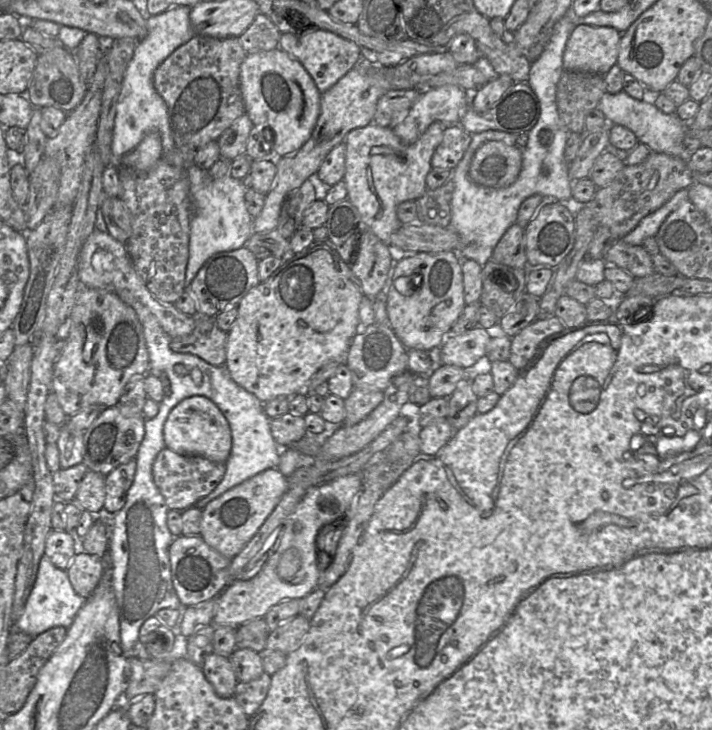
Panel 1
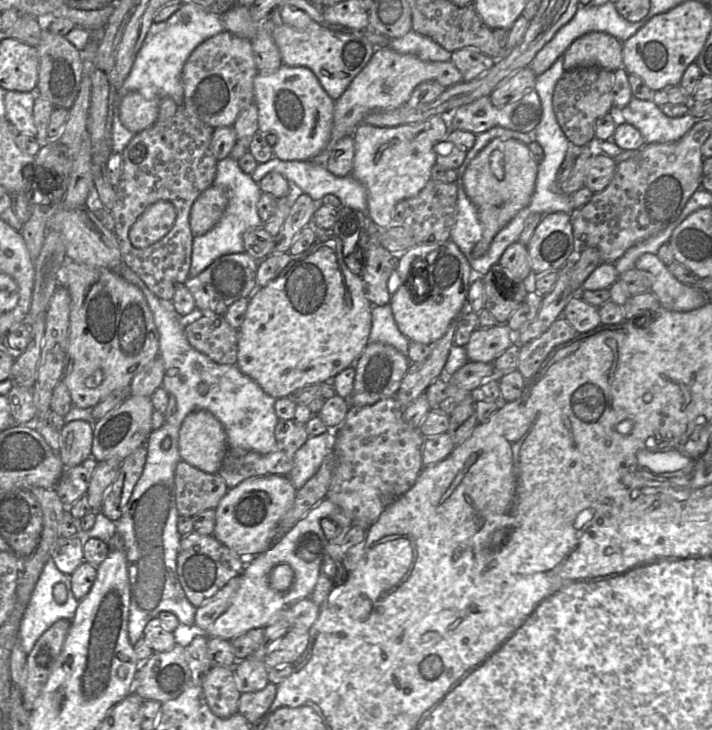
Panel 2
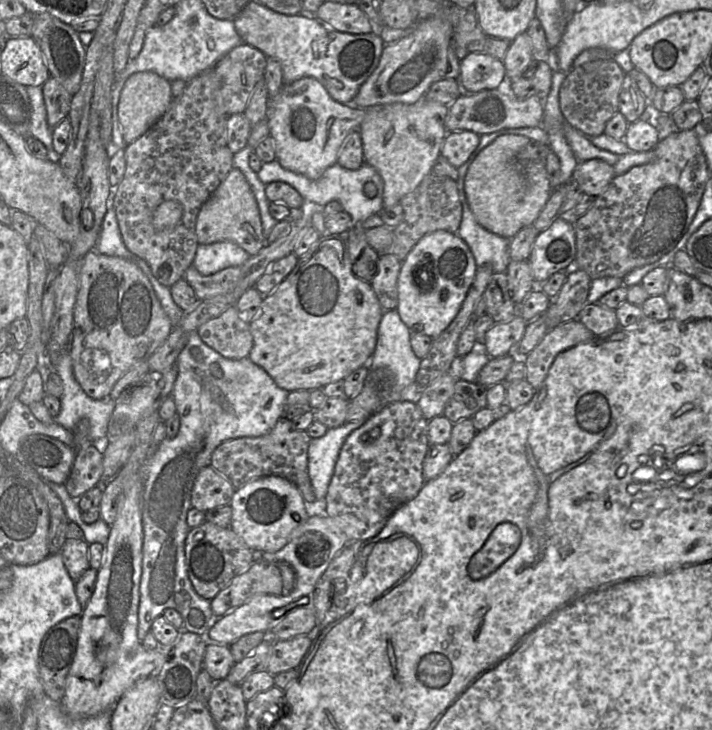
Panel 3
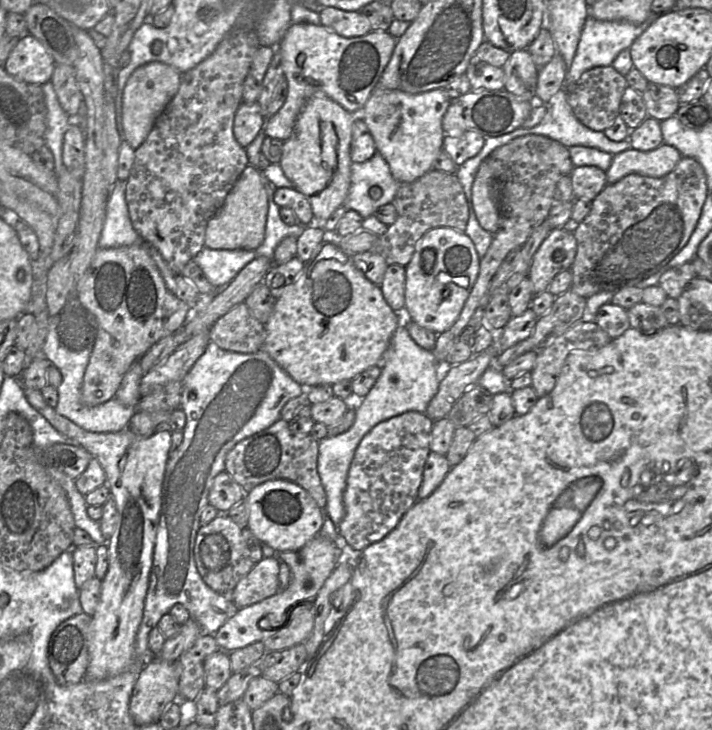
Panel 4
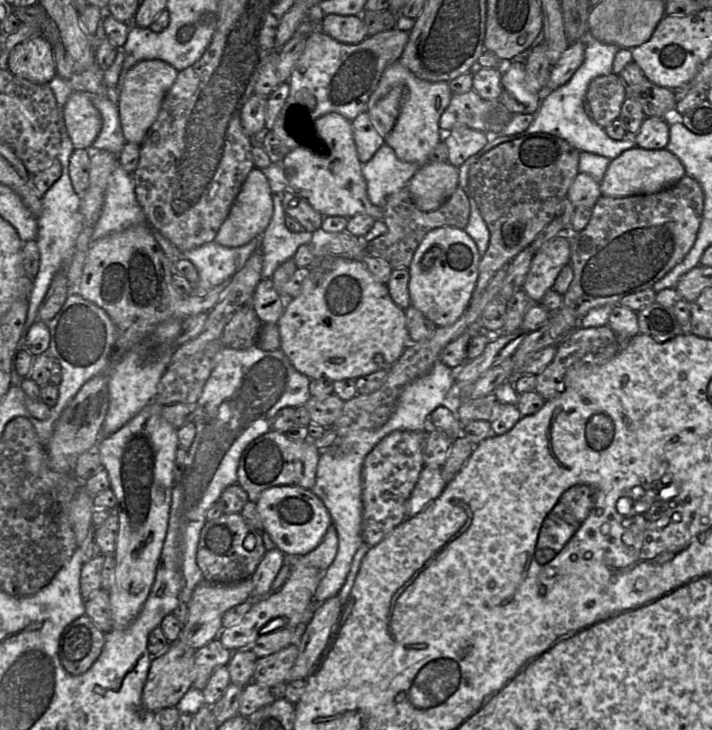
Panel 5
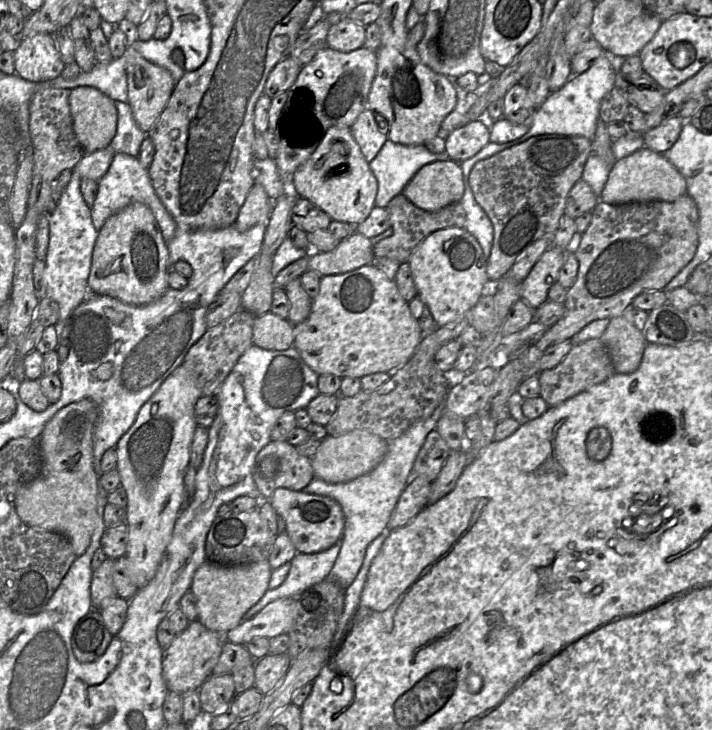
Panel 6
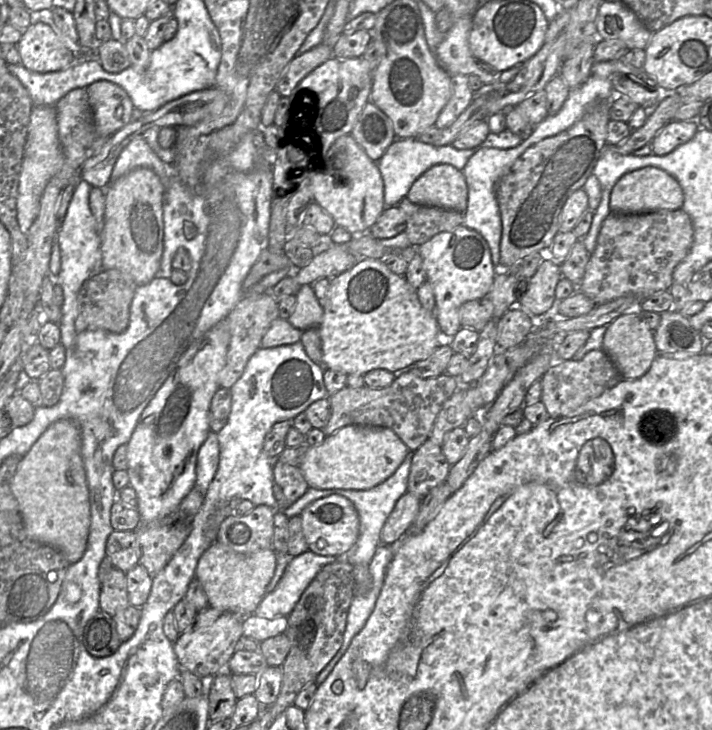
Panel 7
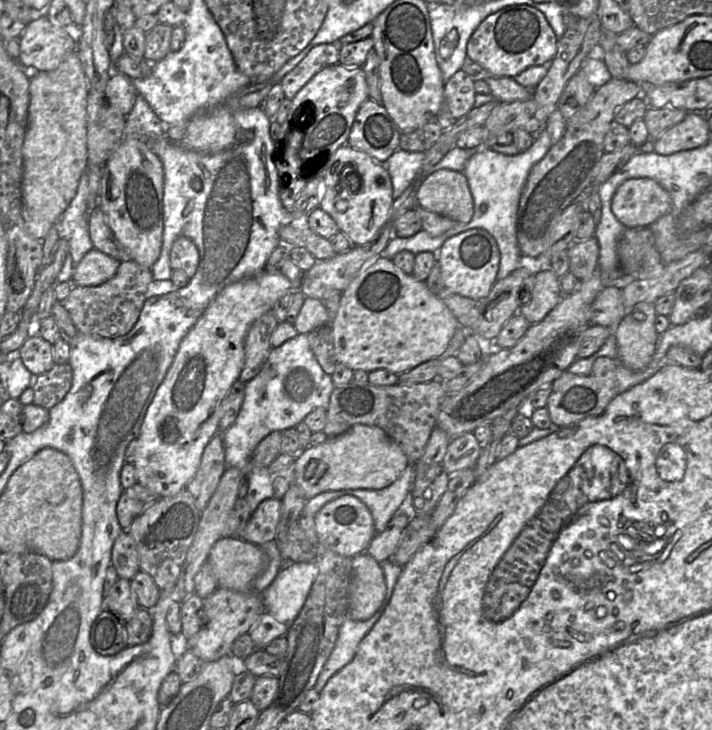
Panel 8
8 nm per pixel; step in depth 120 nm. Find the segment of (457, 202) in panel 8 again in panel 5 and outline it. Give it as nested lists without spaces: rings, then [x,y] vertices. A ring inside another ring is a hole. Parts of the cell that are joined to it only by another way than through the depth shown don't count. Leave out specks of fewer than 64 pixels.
[[[427,162],[419,167],[407,184],[415,206],[423,212],[440,208],[459,184],[459,170],[449,162]]]

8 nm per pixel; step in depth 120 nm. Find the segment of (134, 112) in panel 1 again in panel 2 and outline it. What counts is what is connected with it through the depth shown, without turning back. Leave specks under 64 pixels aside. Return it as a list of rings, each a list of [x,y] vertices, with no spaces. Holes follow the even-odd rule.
[[[194,3],[182,4],[179,9],[163,22],[153,22],[139,49],[131,70],[115,96],[112,118],[111,149],[122,154],[136,135],[126,129],[119,117],[119,99],[129,92],[139,92],[147,99],[172,98],[177,105],[183,102],[182,70],[193,50],[205,40],[225,30],[220,15],[205,11]]]

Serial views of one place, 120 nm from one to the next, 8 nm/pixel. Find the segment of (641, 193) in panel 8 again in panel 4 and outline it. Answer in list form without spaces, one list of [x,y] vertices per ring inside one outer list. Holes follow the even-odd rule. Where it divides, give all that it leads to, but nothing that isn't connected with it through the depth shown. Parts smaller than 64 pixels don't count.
[[[666,143],[651,151],[630,148],[614,156],[606,172],[607,182],[613,184],[632,173],[663,177],[676,167],[682,157],[675,147]]]

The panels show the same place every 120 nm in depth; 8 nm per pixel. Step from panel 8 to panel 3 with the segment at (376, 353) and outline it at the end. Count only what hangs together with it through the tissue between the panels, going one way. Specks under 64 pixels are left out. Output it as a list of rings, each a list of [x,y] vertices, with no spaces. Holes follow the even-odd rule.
[[[325,235],[321,237],[305,255],[299,257],[295,268],[286,277],[286,279],[271,294],[264,296],[258,316],[250,323],[253,347],[248,358],[253,363],[263,368],[278,387],[288,392],[297,390],[312,391],[318,388],[322,389],[330,383],[343,381],[356,369],[369,364],[376,347],[378,326],[384,312],[385,310],[383,310],[380,305],[370,283],[361,280],[353,273],[348,246],[346,243],[346,236]]]

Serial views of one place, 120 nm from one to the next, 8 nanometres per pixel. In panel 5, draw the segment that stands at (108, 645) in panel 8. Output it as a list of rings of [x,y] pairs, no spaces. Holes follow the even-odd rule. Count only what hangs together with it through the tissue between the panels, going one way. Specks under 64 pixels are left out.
[[[84,614],[62,632],[58,647],[59,660],[69,674],[82,675],[100,656],[104,644],[105,633]]]

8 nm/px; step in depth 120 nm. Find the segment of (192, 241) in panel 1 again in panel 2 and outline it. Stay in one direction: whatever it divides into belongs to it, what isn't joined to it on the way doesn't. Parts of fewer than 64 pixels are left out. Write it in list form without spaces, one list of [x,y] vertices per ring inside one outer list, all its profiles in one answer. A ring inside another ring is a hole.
[[[227,157],[218,161],[213,186],[226,191],[228,205],[219,222],[210,231],[204,235],[194,237],[189,277],[196,277],[222,256],[245,252],[243,242],[244,232],[251,228],[264,226],[257,209],[257,203],[262,191],[259,184],[252,179],[251,175],[242,171],[238,160]]]

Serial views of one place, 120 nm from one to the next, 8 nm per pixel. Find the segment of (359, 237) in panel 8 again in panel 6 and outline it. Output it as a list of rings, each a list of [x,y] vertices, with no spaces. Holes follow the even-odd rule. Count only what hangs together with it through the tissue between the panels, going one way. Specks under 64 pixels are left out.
[[[333,126],[325,132],[322,143],[311,158],[295,171],[293,187],[299,197],[309,200],[333,221],[356,226],[375,207],[378,183],[350,127]]]

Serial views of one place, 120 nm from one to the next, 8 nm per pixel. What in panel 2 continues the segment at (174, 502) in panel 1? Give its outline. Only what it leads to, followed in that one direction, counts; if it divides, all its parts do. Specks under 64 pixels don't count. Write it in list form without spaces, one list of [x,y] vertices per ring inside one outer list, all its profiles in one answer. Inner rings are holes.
[[[183,460],[176,465],[174,480],[179,515],[189,517],[215,509],[229,490],[218,474],[203,472]]]

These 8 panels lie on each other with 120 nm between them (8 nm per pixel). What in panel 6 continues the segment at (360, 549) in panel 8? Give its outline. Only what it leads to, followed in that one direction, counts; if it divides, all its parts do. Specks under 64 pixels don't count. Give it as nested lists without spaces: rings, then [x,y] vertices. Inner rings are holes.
[[[278,488],[273,492],[269,502],[282,520],[284,532],[288,534],[298,552],[305,554],[322,552],[332,547],[338,540],[342,540],[345,519],[341,506],[334,499],[304,491]]]

